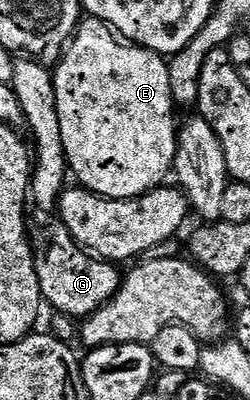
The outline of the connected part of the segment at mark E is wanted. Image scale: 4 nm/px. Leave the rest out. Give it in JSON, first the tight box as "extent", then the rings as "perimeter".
{"extent":[53,19,177,201],"perimeter":[[[87,19],[75,30],[75,36],[71,38],[65,52],[60,56],[53,69],[55,78],[55,102],[57,103],[57,119],[61,123],[61,139],[63,150],[67,156],[67,164],[70,172],[79,176],[78,184],[82,188],[98,193],[101,197],[109,197],[112,201],[124,201],[130,197],[139,197],[148,193],[151,189],[158,189],[164,184],[167,172],[172,172],[177,156],[177,125],[175,129],[175,112],[177,106],[171,98],[171,71],[168,62],[160,54],[152,49],[144,49],[141,45],[128,43],[120,39],[115,30],[104,21]]]}

